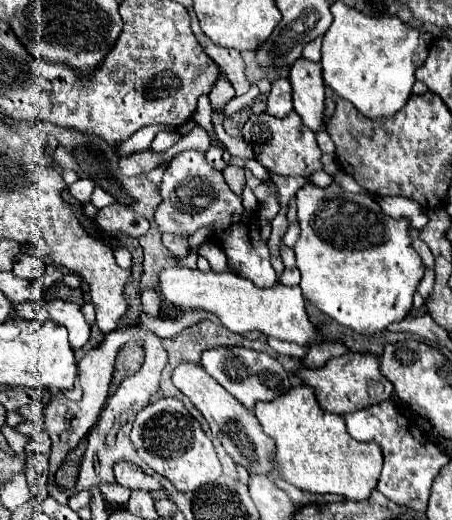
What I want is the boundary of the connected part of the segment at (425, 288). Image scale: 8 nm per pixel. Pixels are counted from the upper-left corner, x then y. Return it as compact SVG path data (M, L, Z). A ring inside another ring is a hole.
M425 270L425 276L423 276L423 280L421 280L421 284L419 284L419 294L423 296L423 300L427 302L427 298L429 298L429 294L431 294L431 288L433 288L433 272L431 270Z

